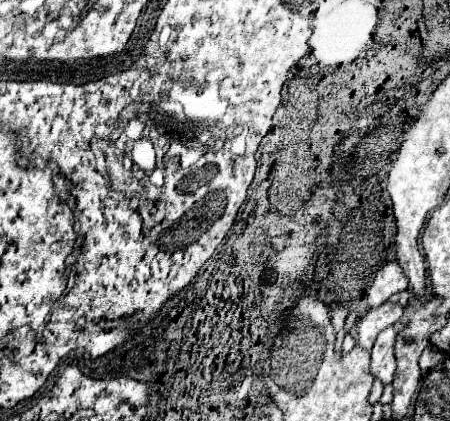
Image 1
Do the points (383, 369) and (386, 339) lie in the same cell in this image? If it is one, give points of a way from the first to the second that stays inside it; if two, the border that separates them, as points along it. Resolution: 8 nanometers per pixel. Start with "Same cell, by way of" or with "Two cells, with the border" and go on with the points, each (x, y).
Same cell, by way of (378, 360), (384, 351)

